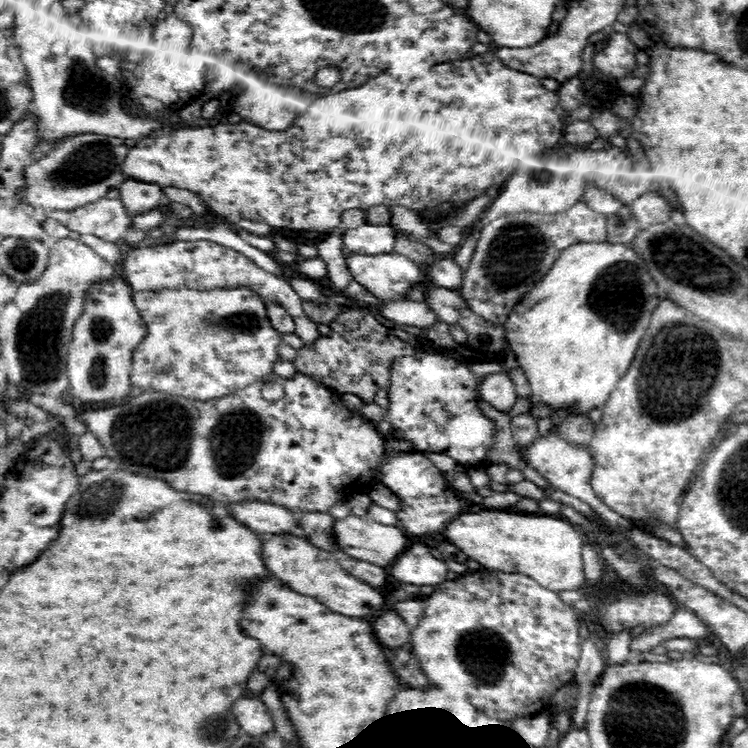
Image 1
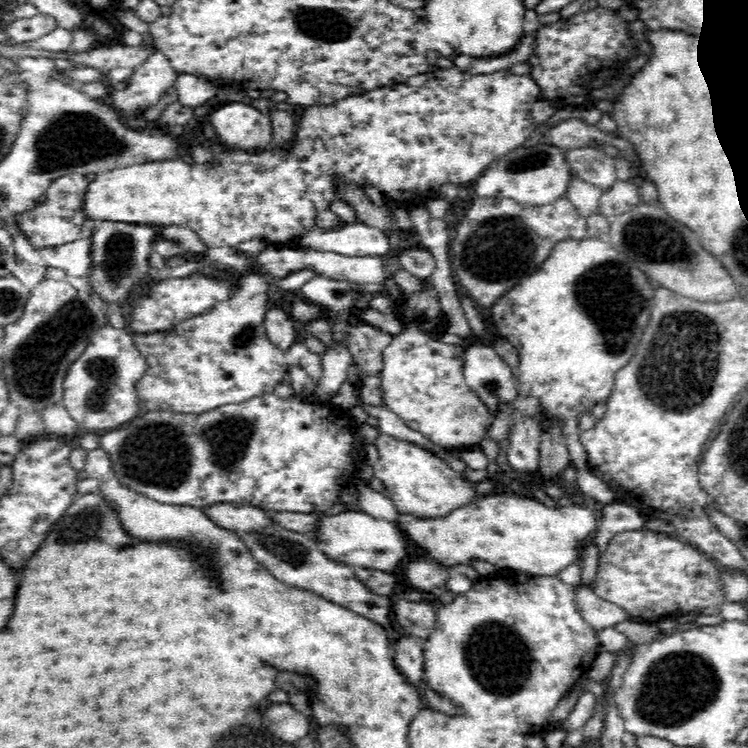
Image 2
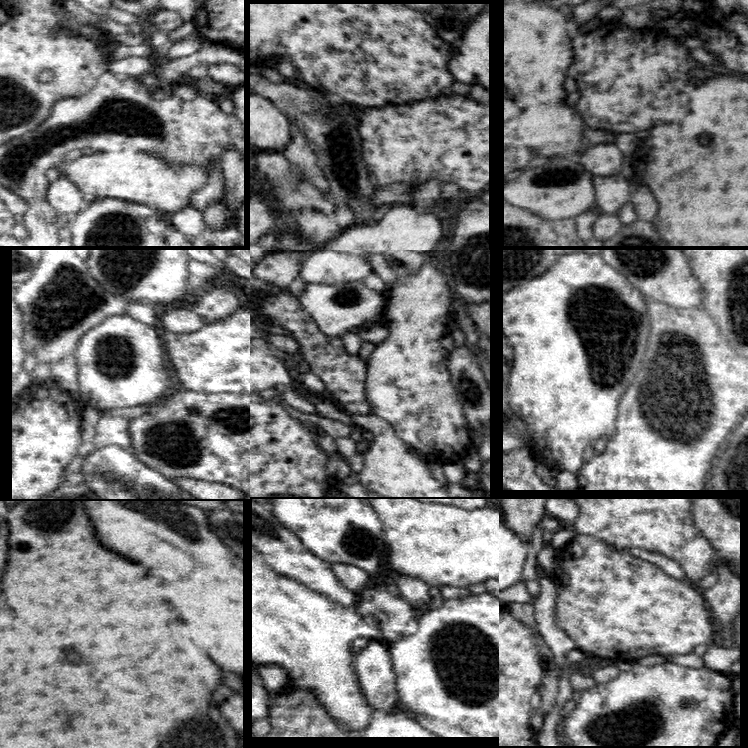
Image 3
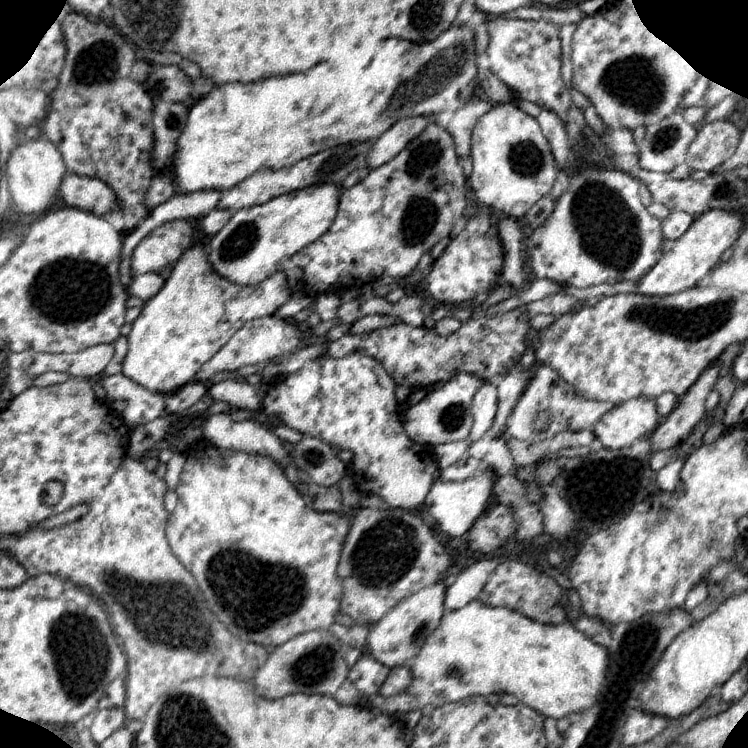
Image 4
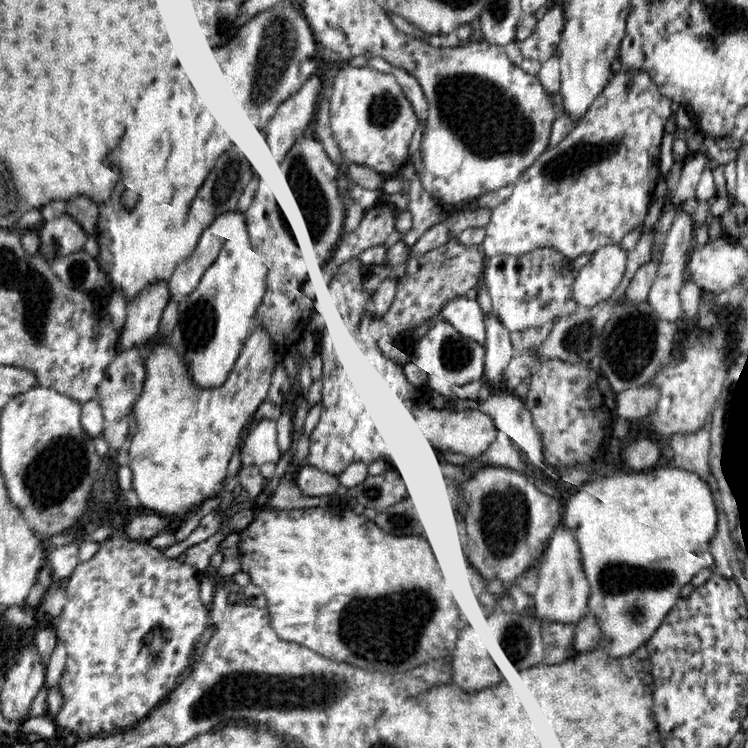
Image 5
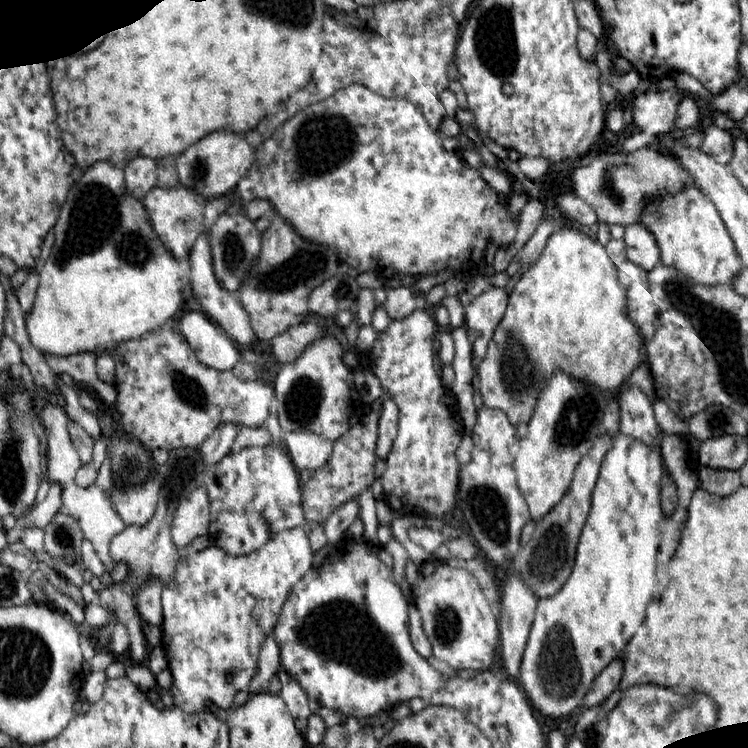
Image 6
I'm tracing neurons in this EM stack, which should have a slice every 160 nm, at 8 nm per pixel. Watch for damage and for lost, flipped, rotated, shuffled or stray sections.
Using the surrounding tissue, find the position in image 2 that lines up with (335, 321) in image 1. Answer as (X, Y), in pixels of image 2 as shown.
(329, 325)

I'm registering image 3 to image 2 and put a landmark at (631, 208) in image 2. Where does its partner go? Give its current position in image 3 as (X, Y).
(638, 228)

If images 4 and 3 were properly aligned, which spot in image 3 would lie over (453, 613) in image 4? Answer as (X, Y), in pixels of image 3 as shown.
(527, 168)

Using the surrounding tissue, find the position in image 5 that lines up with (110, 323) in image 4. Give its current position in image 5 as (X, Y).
(118, 482)

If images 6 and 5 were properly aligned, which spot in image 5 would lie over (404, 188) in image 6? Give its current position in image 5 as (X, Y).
(303, 572)

